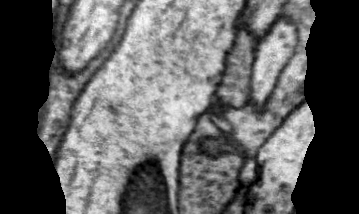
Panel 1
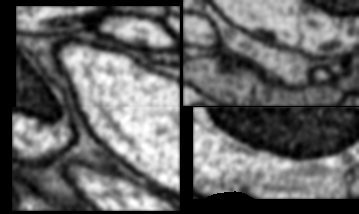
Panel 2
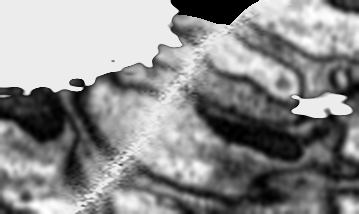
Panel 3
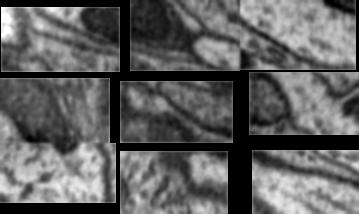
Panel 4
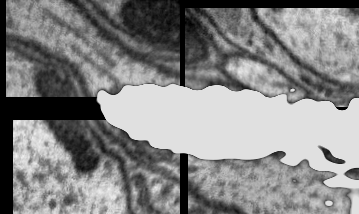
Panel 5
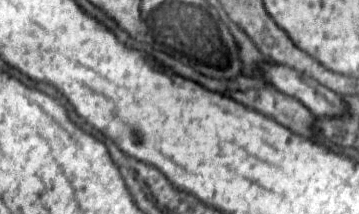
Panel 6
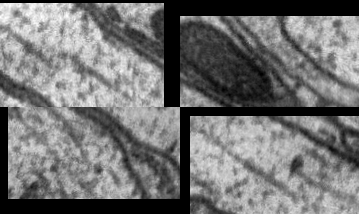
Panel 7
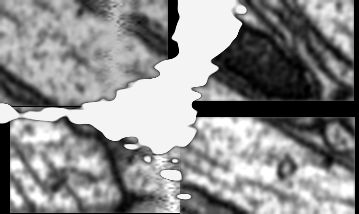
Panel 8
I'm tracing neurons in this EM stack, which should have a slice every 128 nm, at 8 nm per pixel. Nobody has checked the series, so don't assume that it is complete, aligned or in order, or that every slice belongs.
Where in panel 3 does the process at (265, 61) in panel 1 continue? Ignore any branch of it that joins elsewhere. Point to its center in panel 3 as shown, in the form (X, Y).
(230, 55)

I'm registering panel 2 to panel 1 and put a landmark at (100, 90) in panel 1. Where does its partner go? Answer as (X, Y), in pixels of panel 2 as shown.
(171, 184)

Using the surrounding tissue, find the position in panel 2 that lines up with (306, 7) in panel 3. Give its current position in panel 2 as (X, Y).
(305, 14)

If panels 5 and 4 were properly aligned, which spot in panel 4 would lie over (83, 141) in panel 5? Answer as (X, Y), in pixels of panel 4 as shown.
(59, 135)

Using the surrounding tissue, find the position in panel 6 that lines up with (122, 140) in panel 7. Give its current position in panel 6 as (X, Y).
(113, 153)

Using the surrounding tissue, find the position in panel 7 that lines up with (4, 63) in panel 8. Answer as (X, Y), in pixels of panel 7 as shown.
(0, 61)

